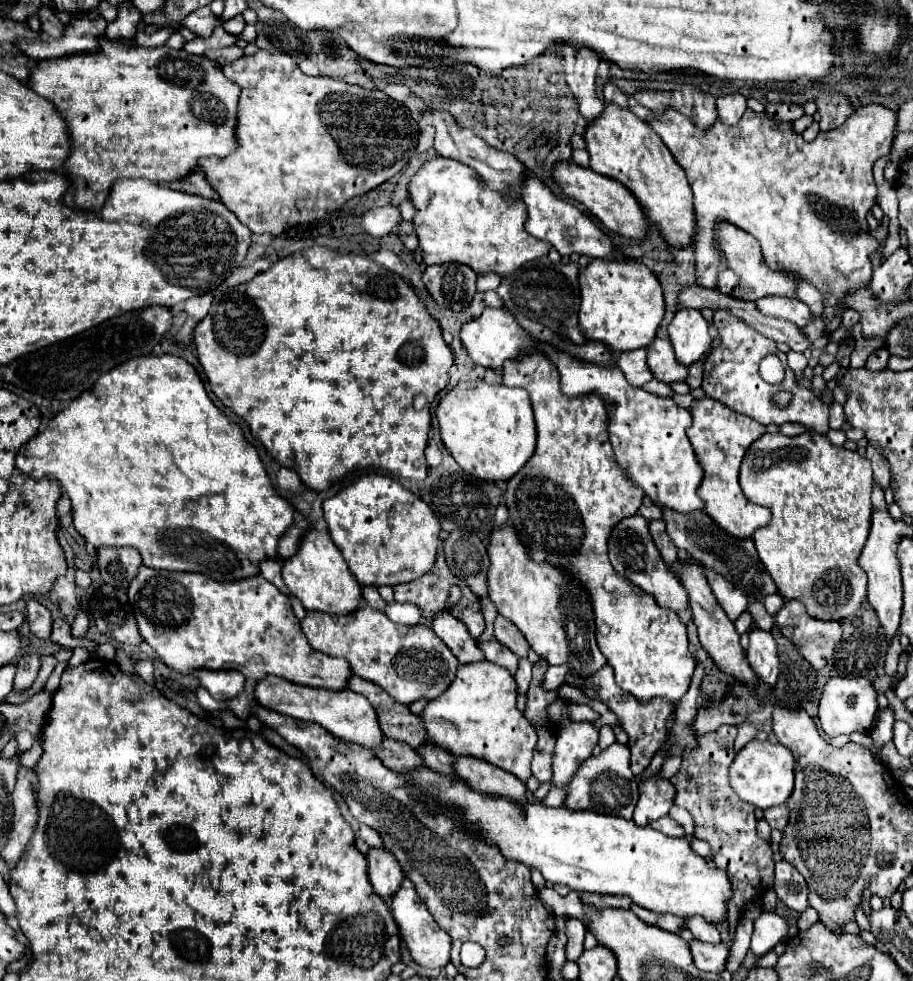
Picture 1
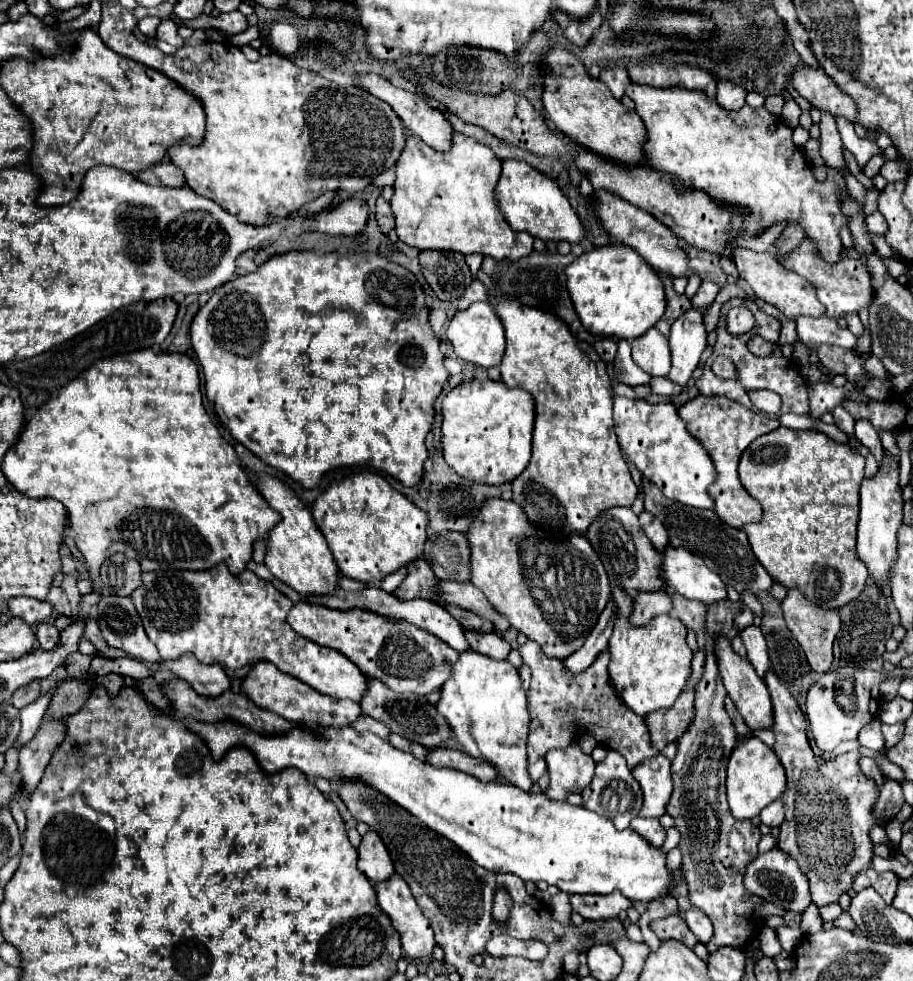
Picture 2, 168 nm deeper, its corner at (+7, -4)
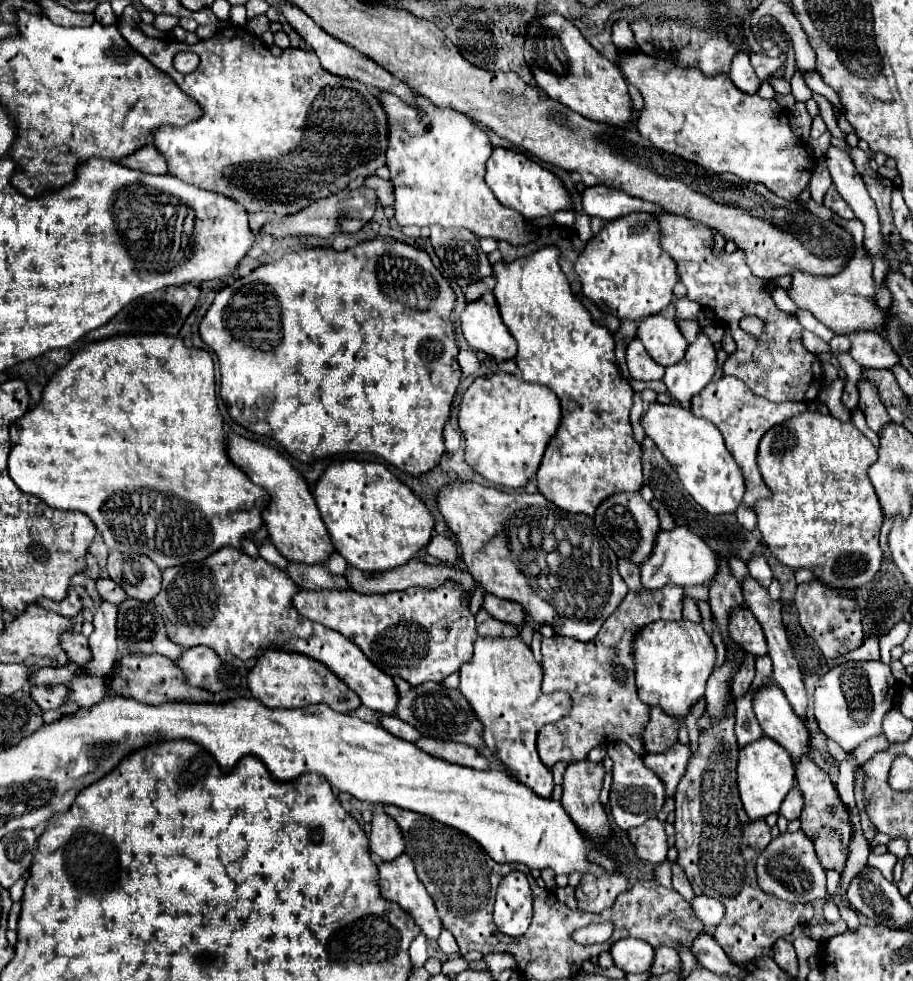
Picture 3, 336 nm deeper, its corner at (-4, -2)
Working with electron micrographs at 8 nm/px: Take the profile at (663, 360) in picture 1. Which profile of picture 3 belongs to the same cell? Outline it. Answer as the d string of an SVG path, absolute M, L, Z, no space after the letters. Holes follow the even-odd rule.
M664 314L648 316L648 320L638 322L638 338L660 366L680 362L688 348L688 342L684 340L676 320Z

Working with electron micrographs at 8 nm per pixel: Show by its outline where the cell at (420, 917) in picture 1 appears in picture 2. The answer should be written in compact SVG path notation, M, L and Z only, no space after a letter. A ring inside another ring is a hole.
M395 874L391 880L377 884L375 886L375 892L377 892L377 902L379 902L381 910L391 918L393 928L401 936L401 946L403 946L405 956L407 958L413 958L413 960L429 958L433 954L433 948L435 948L435 934L433 934L433 928L431 928L429 920L419 910L419 906L415 902L415 898L413 898L407 882L401 876Z

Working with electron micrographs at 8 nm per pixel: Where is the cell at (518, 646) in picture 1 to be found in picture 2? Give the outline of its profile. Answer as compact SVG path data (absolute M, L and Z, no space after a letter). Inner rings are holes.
M439 582L439 590L441 590L441 596L449 604L457 604L457 606L469 610L469 612L475 612L479 618L491 622L495 634L503 636L509 630L511 624L507 622L507 618L503 614L499 614L497 610L493 610L493 606L485 598L485 594L481 590L477 590L473 584Z

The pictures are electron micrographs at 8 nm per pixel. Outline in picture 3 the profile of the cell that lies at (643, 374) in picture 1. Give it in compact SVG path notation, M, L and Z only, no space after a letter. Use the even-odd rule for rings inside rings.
M634 338L626 348L626 364L628 364L630 376L636 380L650 382L650 380L662 380L664 378L664 368L648 356L646 348L640 344L638 338Z

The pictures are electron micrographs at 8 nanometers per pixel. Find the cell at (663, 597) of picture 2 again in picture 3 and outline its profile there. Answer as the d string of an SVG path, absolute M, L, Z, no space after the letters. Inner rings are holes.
M618 560L618 572L628 584L628 594L600 628L594 640L580 642L560 634L542 638L542 692L550 694L564 690L574 700L568 716L554 724L542 726L538 732L538 754L546 768L552 768L560 760L584 760L594 746L604 746L608 742L626 742L640 756L646 754L640 734L648 724L650 706L644 704L636 694L632 638L636 632L640 632L642 626L656 620L682 620L684 590L676 584L666 584L656 592L644 592L644 588L640 588L640 566L632 560Z

